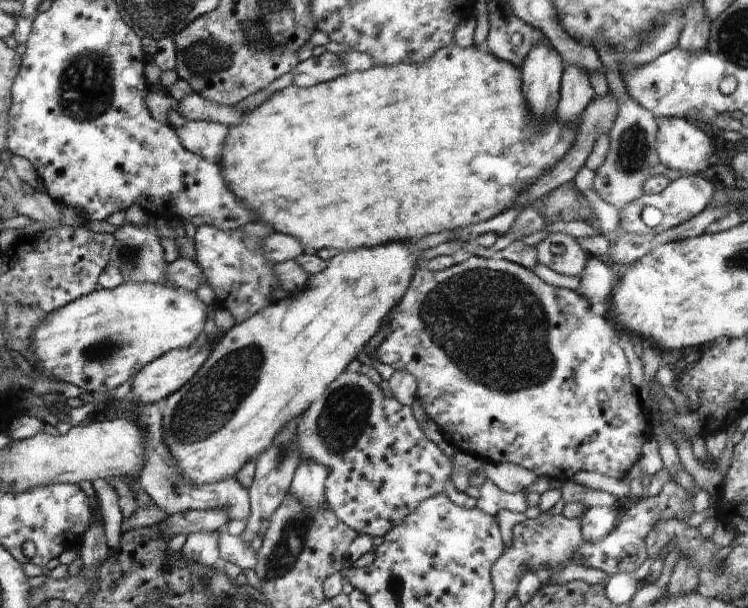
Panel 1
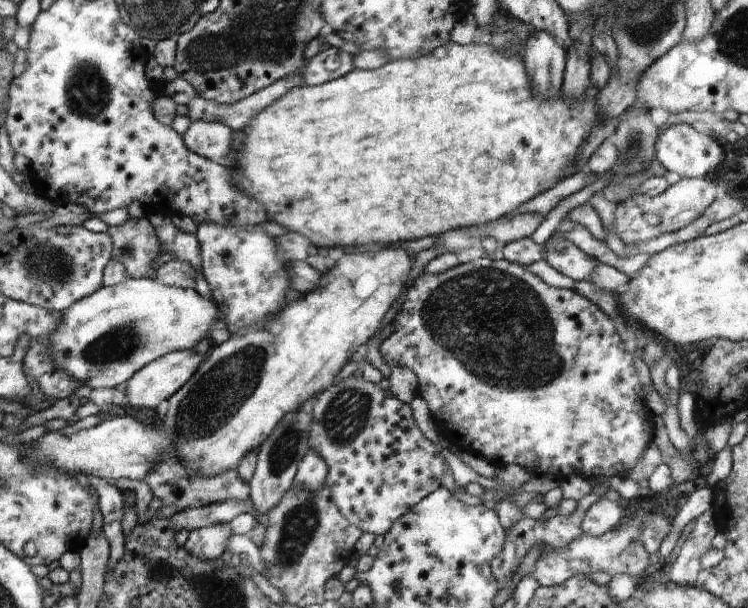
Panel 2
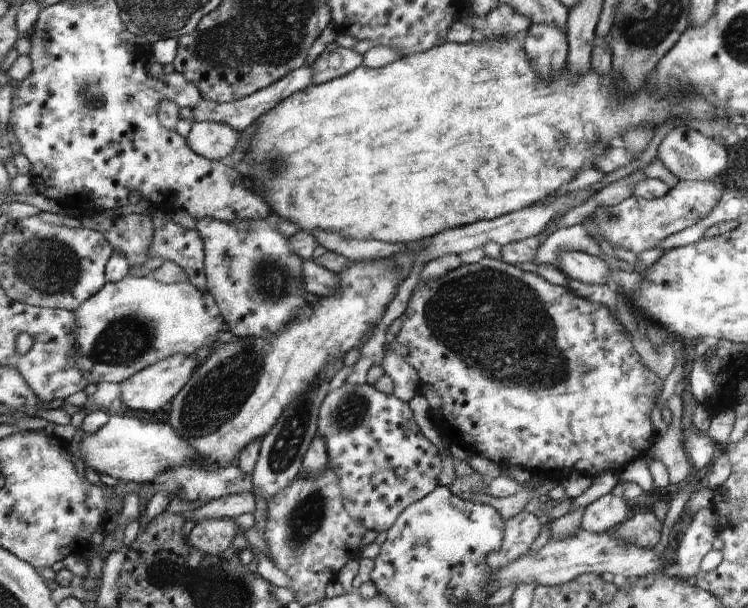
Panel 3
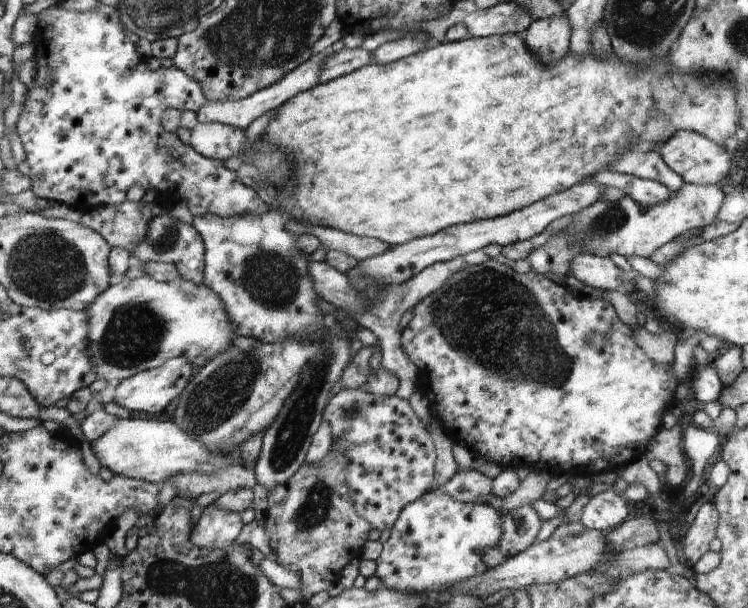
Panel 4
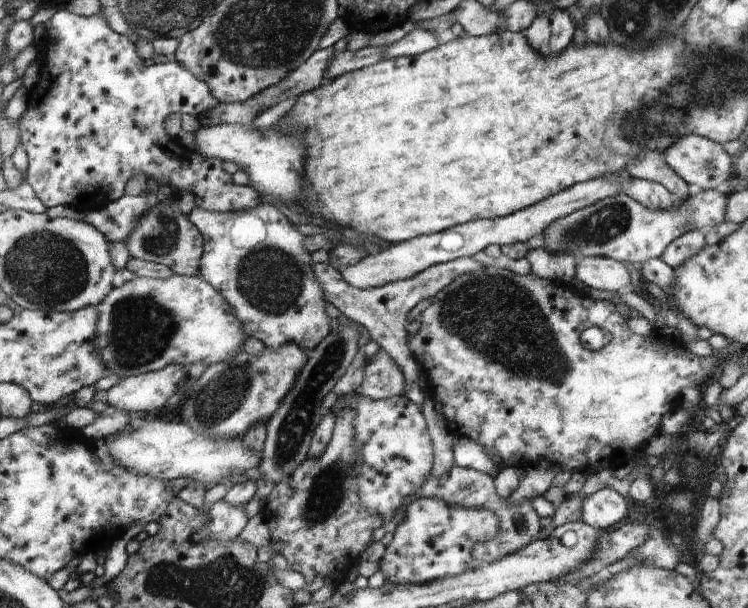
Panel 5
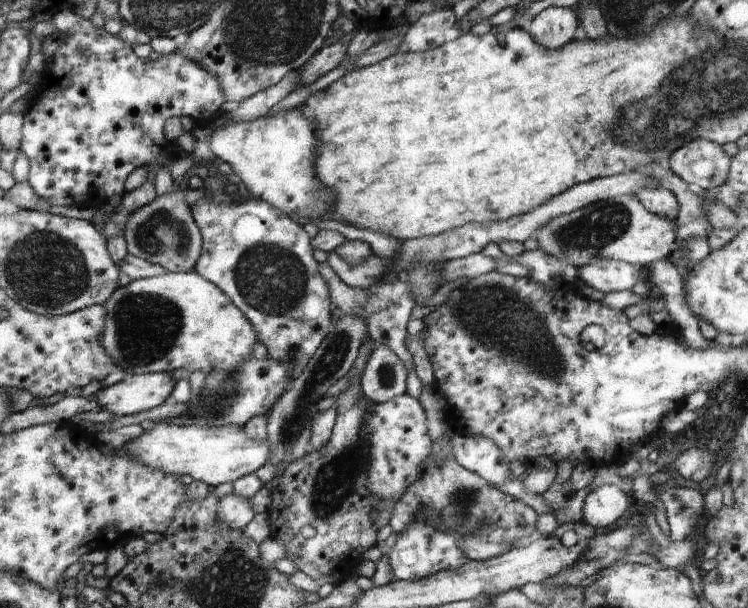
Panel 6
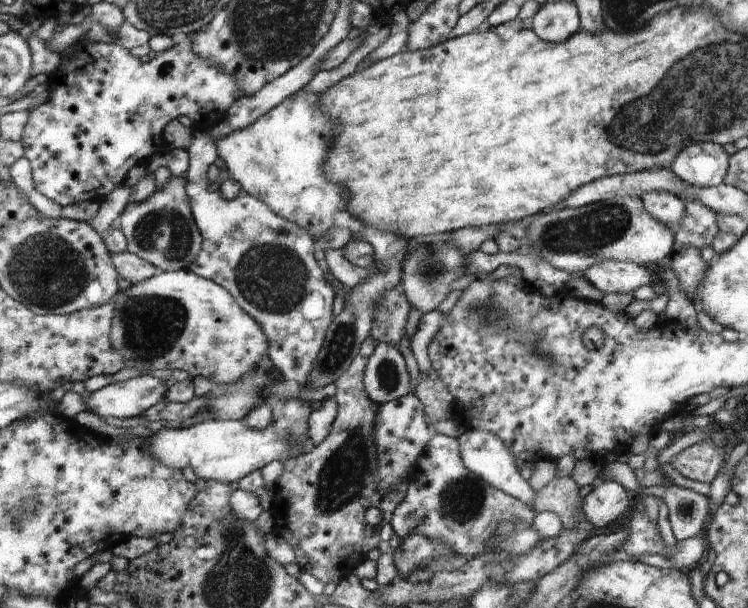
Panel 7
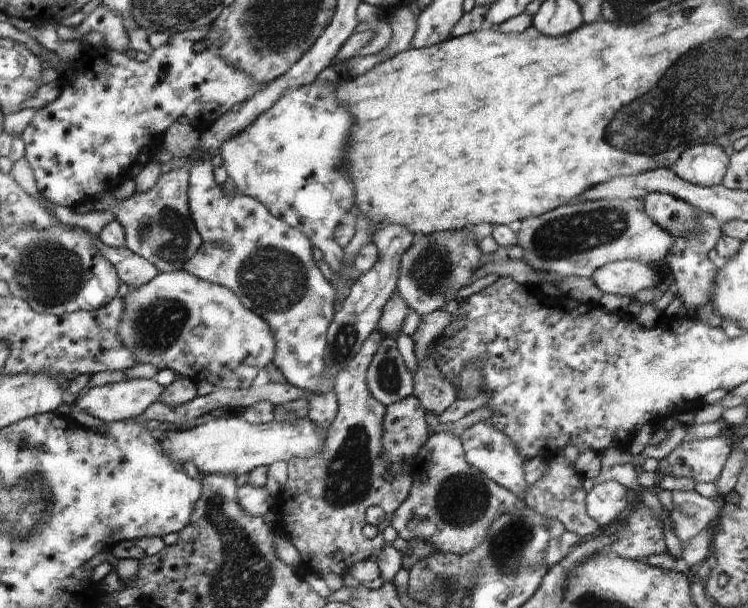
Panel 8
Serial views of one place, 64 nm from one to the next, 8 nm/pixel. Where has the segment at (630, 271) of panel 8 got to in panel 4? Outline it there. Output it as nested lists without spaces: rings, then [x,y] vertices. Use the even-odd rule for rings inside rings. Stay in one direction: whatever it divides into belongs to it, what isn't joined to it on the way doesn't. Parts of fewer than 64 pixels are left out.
[[[579,252],[572,258],[570,275],[590,288],[615,290],[626,275],[608,256]]]

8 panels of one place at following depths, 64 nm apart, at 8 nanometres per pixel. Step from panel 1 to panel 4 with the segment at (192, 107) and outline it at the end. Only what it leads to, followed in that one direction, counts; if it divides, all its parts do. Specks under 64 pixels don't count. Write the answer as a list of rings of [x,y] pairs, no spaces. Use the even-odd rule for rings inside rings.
[[[326,48],[324,52],[321,51],[320,53],[312,54],[304,64],[301,64],[290,71],[282,80],[251,94],[242,100],[208,101],[206,106],[202,106],[202,108],[196,112],[197,122],[200,124],[208,122],[222,123],[233,126],[234,128],[242,128],[242,130],[247,129],[256,118],[262,116],[266,112],[270,112],[270,110],[281,108],[282,104],[287,100],[290,100],[290,98],[294,98],[297,94],[310,90],[310,88],[314,88],[316,84],[319,84],[318,78],[320,76],[320,68],[322,68],[324,60],[332,54],[332,52],[328,52],[328,50],[330,50],[330,48]]]

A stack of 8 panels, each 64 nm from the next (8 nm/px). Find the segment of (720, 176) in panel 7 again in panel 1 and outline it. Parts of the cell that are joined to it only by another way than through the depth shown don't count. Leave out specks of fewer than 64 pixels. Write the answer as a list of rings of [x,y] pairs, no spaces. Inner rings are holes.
[[[686,118],[657,120],[657,155],[664,166],[685,175],[694,175],[714,161],[714,146],[708,130]]]

